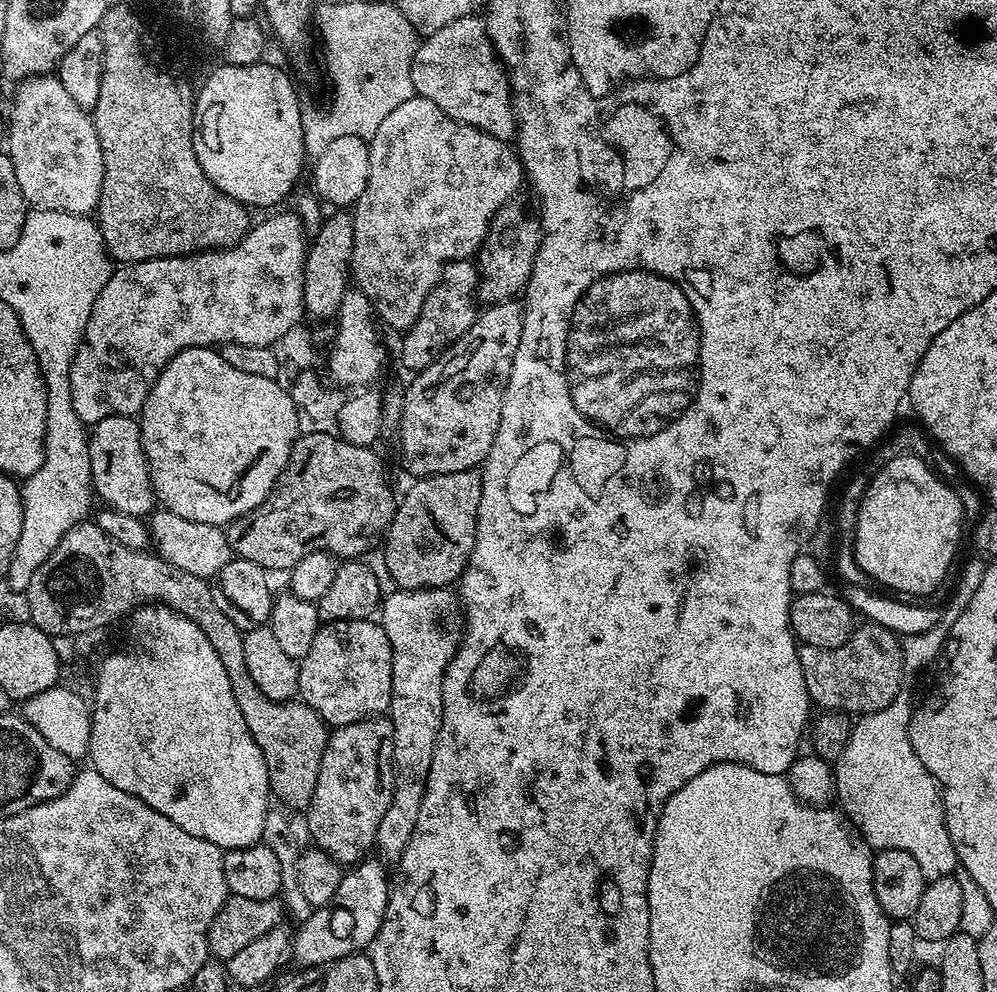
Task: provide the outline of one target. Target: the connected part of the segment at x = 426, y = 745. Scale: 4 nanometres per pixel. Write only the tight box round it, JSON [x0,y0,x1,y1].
[375,587,466,861]

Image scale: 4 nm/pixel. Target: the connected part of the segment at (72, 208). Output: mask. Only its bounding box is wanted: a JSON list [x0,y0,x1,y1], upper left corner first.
[8,77,104,213]

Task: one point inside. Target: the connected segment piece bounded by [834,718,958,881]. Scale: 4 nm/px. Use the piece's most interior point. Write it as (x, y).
(881, 782)

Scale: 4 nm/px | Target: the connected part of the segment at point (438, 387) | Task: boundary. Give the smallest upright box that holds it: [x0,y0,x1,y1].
[400,299,524,477]

